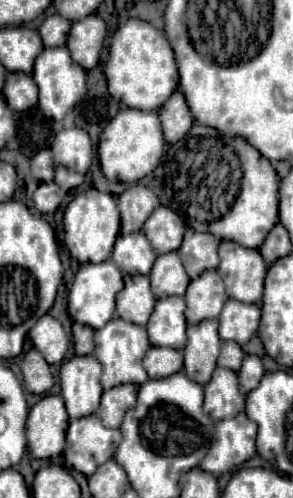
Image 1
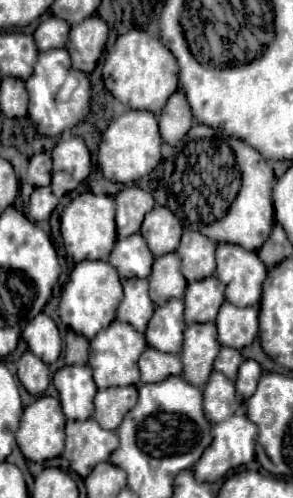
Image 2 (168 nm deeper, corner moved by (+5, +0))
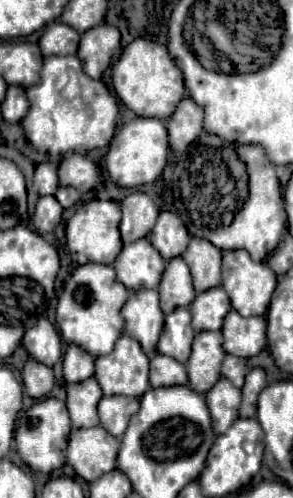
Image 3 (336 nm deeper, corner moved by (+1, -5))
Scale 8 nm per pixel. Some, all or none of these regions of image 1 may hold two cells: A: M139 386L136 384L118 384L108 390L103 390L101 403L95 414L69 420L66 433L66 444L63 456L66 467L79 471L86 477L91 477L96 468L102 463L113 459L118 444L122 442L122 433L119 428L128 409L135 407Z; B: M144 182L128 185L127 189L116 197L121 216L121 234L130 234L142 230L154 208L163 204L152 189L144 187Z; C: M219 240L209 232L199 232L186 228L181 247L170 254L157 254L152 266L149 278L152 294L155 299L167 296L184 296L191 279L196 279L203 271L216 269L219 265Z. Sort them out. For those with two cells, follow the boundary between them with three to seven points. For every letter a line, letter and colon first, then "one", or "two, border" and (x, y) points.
A: two, border (96, 414), (105, 426), (118, 428)
B: one
C: two, border (177, 251), (178, 257), (190, 279)

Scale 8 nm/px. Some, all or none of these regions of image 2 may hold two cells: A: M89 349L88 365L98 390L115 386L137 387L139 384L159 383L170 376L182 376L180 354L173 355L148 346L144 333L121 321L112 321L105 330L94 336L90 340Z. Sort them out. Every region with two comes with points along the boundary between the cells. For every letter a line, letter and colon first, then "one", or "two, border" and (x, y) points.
A: two, border (148, 346), (137, 359), (141, 383)

